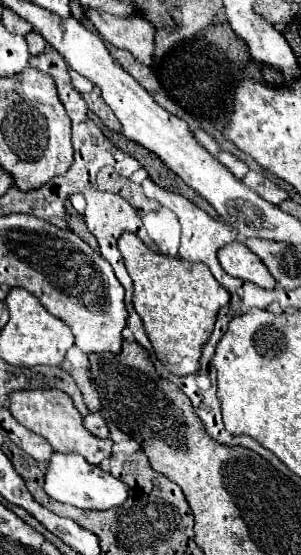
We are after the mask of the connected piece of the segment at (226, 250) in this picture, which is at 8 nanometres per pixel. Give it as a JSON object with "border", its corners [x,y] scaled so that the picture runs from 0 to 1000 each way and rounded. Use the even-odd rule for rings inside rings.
{"border":[[[771,434],[757,441],[744,441],[724,456],[718,456],[738,485],[791,503],[831,506],[870,521],[904,521],[917,517],[910,499],[890,492],[890,485],[877,485],[877,477],[864,477],[864,467],[804,438]]]}

